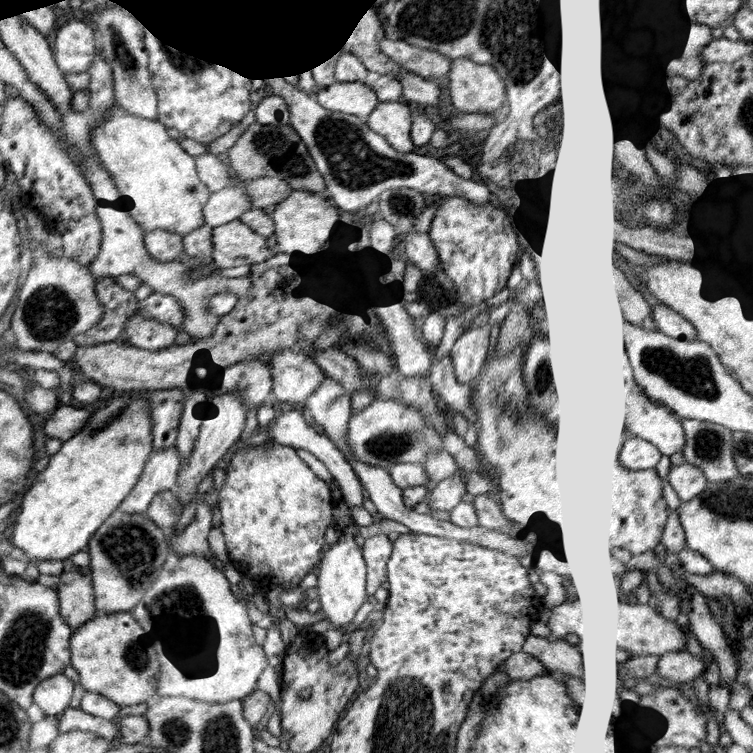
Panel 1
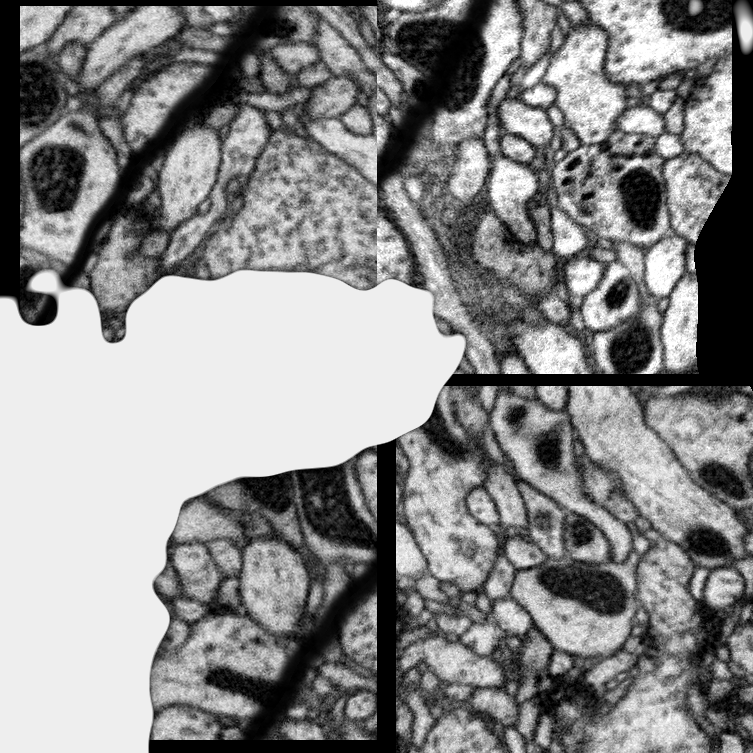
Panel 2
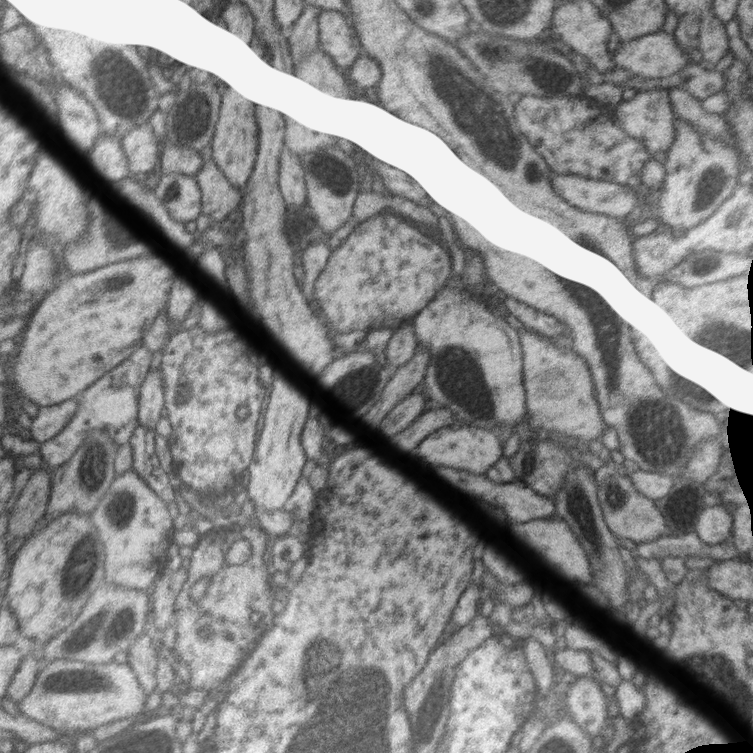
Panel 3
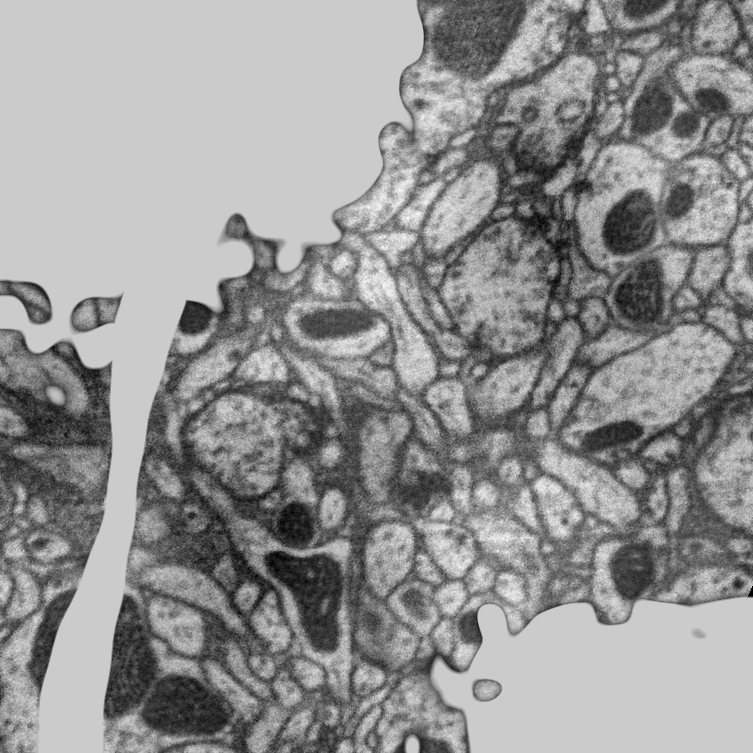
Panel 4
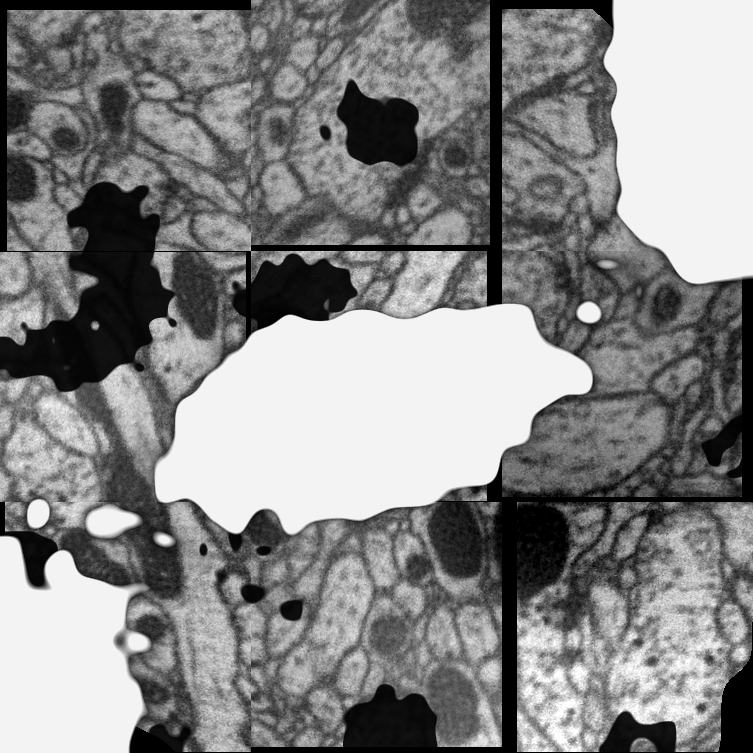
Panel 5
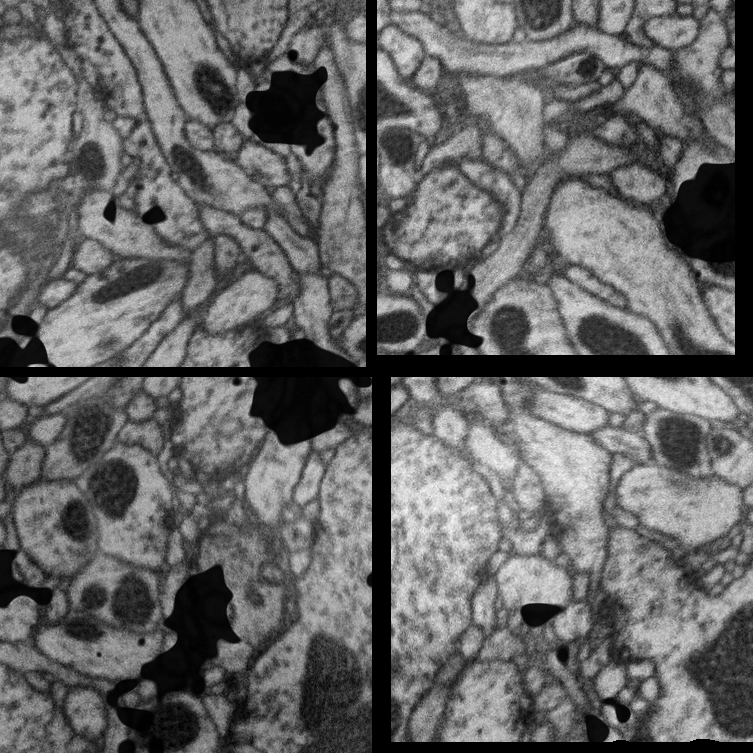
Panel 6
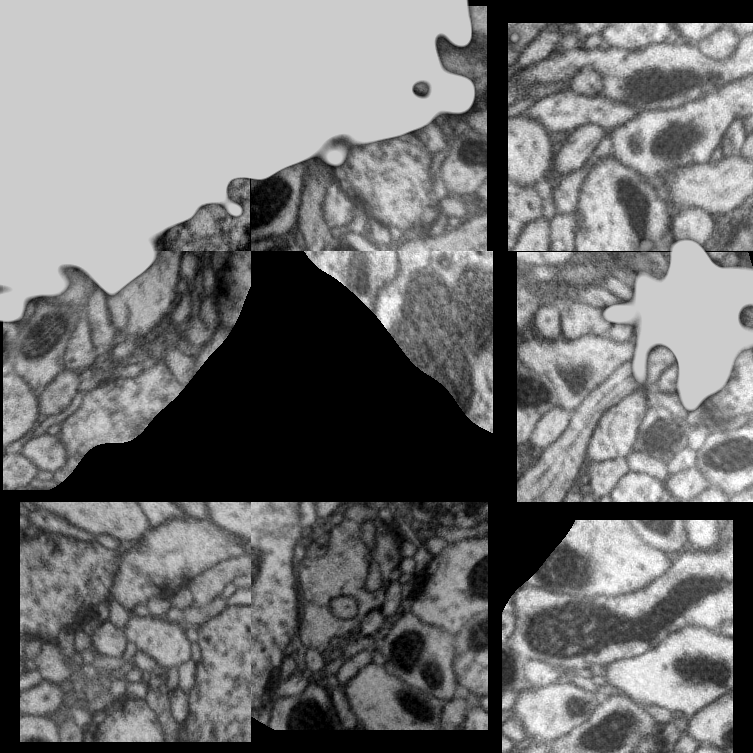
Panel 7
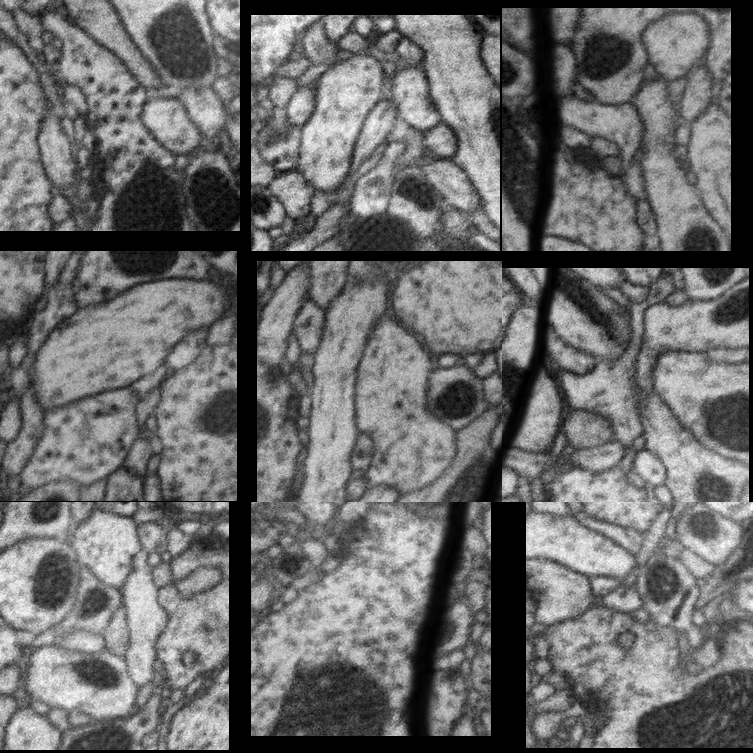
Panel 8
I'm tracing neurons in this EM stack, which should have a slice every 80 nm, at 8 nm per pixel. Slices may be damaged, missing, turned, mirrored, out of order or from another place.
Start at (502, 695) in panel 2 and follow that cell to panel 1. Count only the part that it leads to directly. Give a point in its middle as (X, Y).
(681, 666)

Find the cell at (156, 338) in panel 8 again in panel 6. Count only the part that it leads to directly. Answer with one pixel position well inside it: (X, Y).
(108, 315)

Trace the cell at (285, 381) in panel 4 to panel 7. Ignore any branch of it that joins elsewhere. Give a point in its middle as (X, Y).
(337, 209)

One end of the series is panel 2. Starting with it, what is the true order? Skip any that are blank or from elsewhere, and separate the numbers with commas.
2, 1, 4, 6, 7, 3, 5, 8

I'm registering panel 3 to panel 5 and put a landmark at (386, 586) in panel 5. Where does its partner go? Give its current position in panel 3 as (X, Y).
(202, 159)

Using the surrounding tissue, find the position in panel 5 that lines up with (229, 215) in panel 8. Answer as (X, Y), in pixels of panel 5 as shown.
(442, 516)

